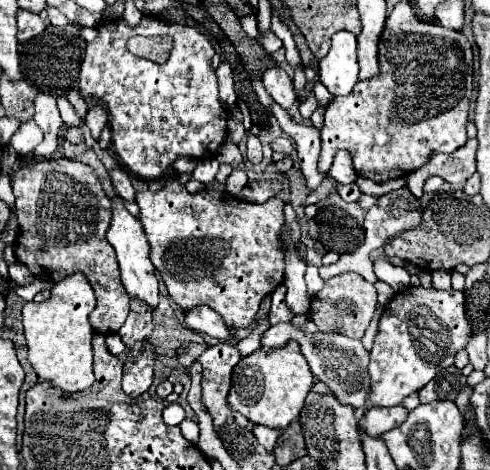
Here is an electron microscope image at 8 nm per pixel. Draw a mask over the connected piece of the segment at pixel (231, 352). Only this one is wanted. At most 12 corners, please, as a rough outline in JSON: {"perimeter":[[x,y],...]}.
{"perimeter":[[232,344],[206,348],[202,400],[220,430],[234,416],[228,406],[232,368]]}

